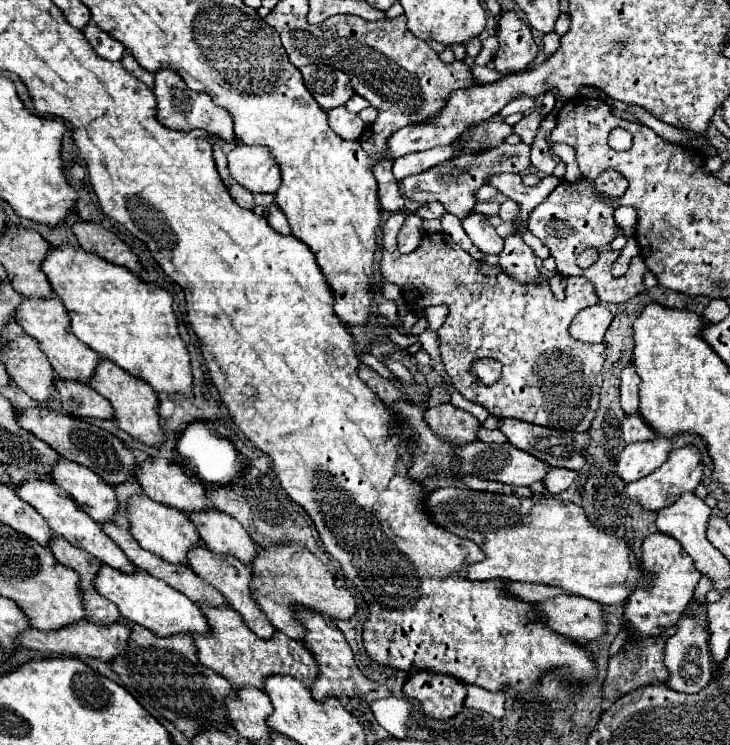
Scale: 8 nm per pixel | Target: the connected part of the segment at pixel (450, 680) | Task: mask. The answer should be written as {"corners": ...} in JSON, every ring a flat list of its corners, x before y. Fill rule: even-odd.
{"corners":[[415,671,407,679,403,693,411,699,419,699,429,717,449,719,461,711,467,689,465,683,455,677,433,671]]}

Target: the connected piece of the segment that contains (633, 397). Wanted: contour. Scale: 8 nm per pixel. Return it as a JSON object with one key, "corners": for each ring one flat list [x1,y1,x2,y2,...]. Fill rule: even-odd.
{"corners":[[633,363,625,365,621,371,621,407,625,413,635,413,639,409,639,383,641,383,641,379,635,373,635,365]]}

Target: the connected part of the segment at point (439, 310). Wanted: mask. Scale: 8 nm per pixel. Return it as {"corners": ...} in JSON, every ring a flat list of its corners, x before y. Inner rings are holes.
{"corners":[[431,305,425,309,425,317,429,319,429,329,439,329,447,317,447,305]]}

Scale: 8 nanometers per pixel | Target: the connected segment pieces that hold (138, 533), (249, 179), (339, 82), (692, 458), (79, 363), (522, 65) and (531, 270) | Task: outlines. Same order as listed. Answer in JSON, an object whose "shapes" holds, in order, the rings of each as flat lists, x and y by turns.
{"shapes":[[[133,495,129,499,129,511,127,513,129,513,129,523,131,523,131,535,137,539,137,543,143,549,155,553,157,557,161,557,169,563,187,565,189,551,197,549,201,545,199,533,195,531,195,525,187,513,159,505,157,501,151,501,147,495]],[[237,145,227,155,229,173,251,193,275,193,281,183,281,169,267,147]],[[307,65,299,71,303,73,305,87,325,111,345,105,345,101,353,95,349,75,339,69,329,65]],[[683,445,675,451,669,453,667,461,655,469,651,475,647,477,641,477,639,481,633,481,633,483,627,483,625,487,625,493,633,499,633,501,639,501,645,509,649,511,659,511,661,507,669,505,671,501,675,501,675,497,679,497,679,493,685,493,685,491,693,491,701,477,703,477,703,461,701,461,701,451,697,445]],[[59,297,53,299,25,299,15,315,15,321,23,327,23,331,31,337,35,337,41,345,41,351,47,355,49,363,53,365,55,373,61,379,71,379,71,381,79,381,79,383,89,383,95,367,99,365,101,357,91,351,85,343,81,343,73,331,71,331,71,319,61,303]],[[503,11,497,23,497,37,499,53,493,63,499,73,509,75,511,71,527,69,537,57,537,45,531,29,515,15,515,11]],[[519,235,504,240,503,251,499,253,499,263,503,265,503,269,507,269,511,277,519,281,535,281,535,277,539,277,535,253,523,243]]]}

